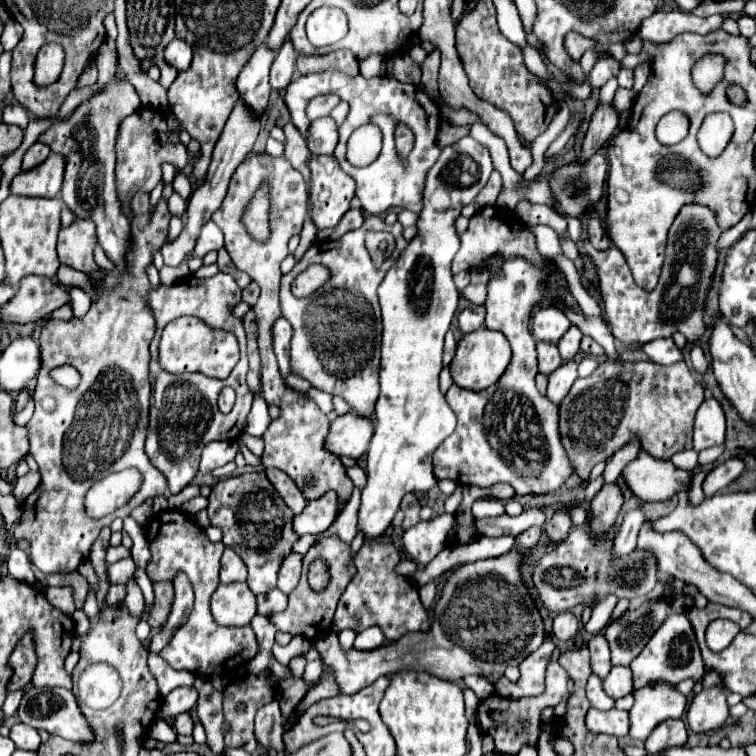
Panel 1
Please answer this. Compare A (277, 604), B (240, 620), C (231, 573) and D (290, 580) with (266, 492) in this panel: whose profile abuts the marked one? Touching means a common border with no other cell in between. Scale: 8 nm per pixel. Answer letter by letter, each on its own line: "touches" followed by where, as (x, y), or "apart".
A: touches (265, 592)
B: touches (250, 589)
C: touches (246, 568)
D: touches (280, 568)

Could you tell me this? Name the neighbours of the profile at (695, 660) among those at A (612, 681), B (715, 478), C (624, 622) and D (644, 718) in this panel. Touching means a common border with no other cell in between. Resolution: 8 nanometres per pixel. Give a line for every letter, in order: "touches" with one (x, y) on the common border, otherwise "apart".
A: touches (632, 677)
B: apart
C: touches (649, 638)
D: touches (655, 682)

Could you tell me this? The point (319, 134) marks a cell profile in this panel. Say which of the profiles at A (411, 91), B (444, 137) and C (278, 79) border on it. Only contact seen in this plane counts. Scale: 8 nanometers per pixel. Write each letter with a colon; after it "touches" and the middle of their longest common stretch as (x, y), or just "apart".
A: touches (338, 140)
B: apart
C: apart

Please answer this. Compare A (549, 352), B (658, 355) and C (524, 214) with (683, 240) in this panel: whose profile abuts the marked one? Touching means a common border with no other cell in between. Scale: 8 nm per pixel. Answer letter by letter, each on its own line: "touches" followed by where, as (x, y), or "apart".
A: apart
B: touches (654, 339)
C: touches (566, 223)

